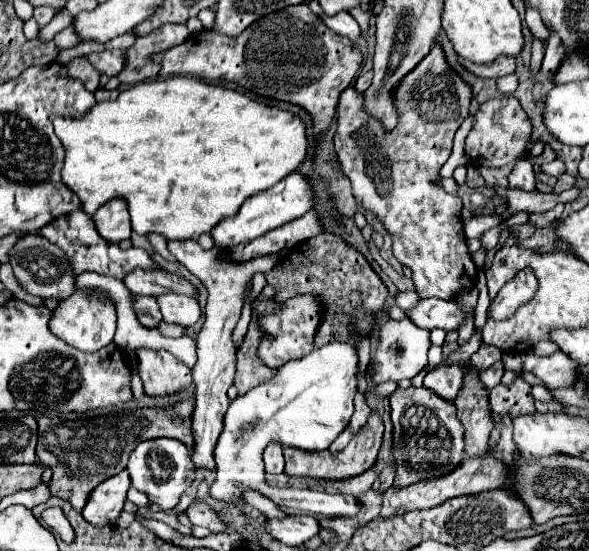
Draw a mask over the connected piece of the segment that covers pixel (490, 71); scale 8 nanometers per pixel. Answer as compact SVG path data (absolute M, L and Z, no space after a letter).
M501 56L501 60L493 60L493 64L473 64L473 62L461 60L461 58L459 58L459 62L461 62L461 66L465 66L471 74L475 74L479 78L499 78L499 76L515 72L515 60L507 58L507 56Z

